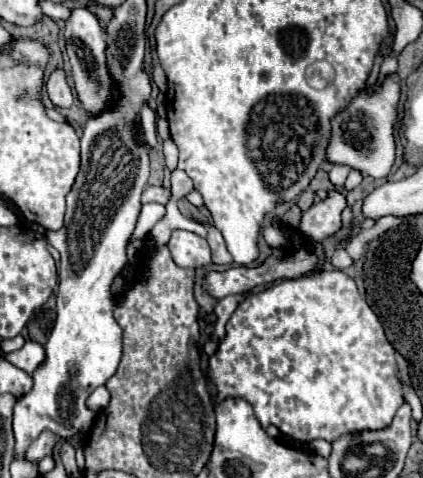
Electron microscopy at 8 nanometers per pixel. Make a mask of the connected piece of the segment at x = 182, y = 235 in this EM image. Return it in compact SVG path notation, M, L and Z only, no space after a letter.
M175 230L169 240L169 250L177 266L187 266L187 268L199 268L205 264L211 264L211 250L205 238L185 232L185 230Z

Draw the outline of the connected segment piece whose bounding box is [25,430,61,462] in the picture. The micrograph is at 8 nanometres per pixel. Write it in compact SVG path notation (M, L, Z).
M45 430L45 432L41 432L41 436L39 436L37 440L33 440L33 444L29 446L25 458L31 460L31 462L39 462L43 456L53 454L53 450L55 450L55 446L57 446L59 442L61 442L61 438L59 438L57 434Z

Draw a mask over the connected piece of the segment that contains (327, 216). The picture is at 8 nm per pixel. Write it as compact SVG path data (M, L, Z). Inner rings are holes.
M337 190L329 192L329 198L313 204L299 224L299 232L309 242L323 242L341 230L341 210L347 206L345 196Z

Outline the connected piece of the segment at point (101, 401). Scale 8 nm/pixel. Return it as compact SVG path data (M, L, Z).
M99 386L99 388L95 388L93 392L91 392L91 396L89 396L89 408L93 410L93 412L101 412L107 404L109 404L109 392L107 392L107 388L105 386Z

